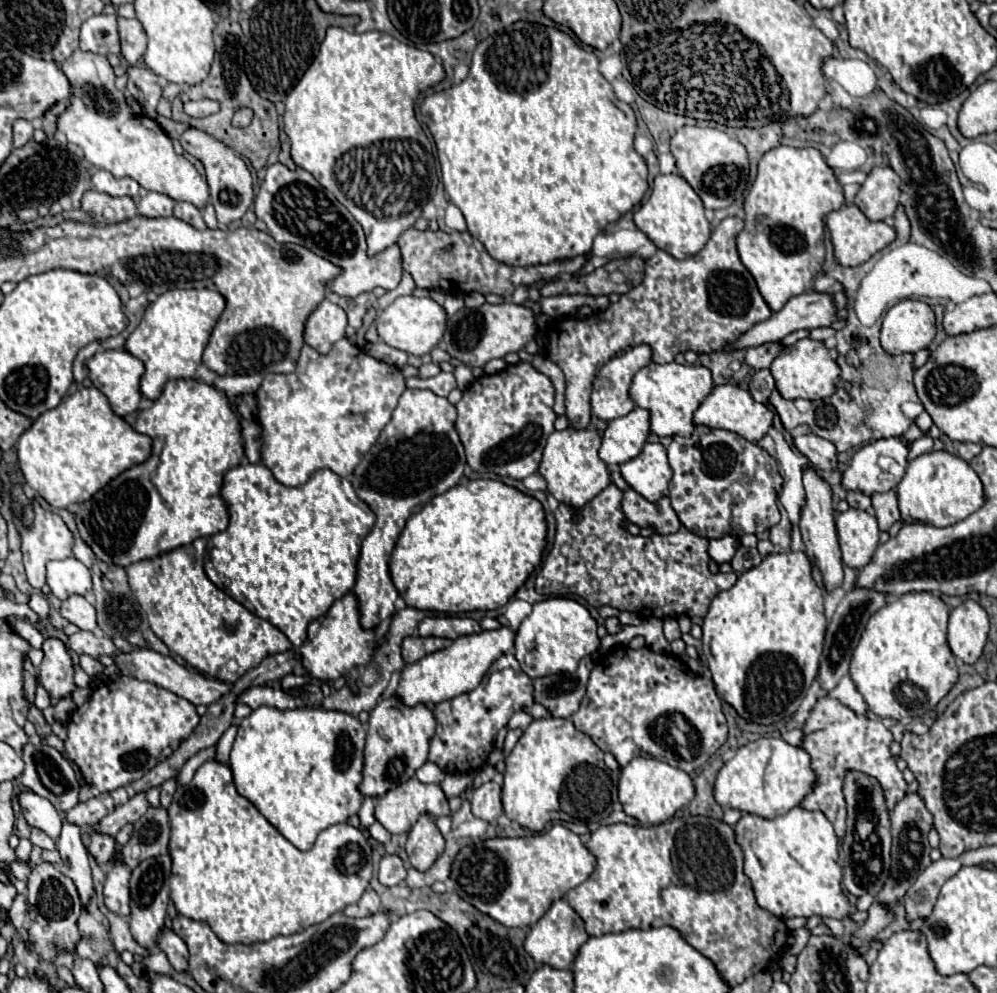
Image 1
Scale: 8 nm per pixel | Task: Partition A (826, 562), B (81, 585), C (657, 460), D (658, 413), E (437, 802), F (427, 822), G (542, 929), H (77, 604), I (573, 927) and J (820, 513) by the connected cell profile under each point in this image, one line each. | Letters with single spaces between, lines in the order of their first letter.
A J
B
C
D
E
F
G I
H

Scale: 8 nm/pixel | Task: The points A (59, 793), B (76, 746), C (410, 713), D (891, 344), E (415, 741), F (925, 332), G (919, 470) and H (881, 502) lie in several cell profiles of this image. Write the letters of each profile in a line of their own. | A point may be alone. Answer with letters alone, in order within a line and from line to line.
A
B
C E
D F
G
H

